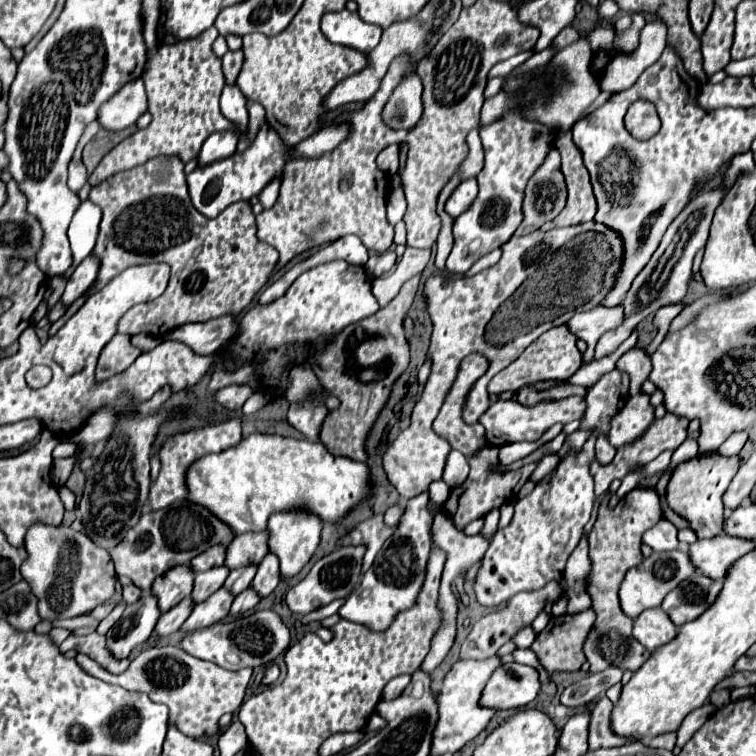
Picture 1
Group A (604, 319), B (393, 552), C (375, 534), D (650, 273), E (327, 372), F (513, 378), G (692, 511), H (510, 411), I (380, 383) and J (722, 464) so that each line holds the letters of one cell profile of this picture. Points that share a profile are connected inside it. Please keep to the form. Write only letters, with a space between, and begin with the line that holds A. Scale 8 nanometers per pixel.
A
B
C
D
E I
F
G J
H

